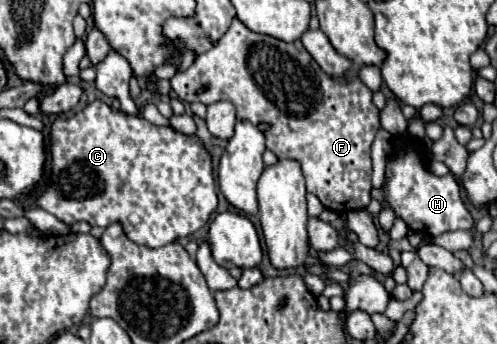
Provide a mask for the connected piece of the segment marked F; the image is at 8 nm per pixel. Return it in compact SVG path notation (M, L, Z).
M236 18L228 32L218 40L218 44L212 50L200 54L192 66L186 72L176 74L170 84L182 102L208 104L230 100L236 106L240 120L248 120L254 126L260 122L268 124L270 128L264 132L266 148L272 150L278 158L294 158L300 162L302 174L306 178L306 190L314 194L328 210L346 214L368 206L372 190L370 146L376 132L380 130L380 116L378 108L372 104L372 90L358 78L358 74L348 78L332 78L322 72L322 68L312 60L300 40L288 44L266 34L256 34Z

